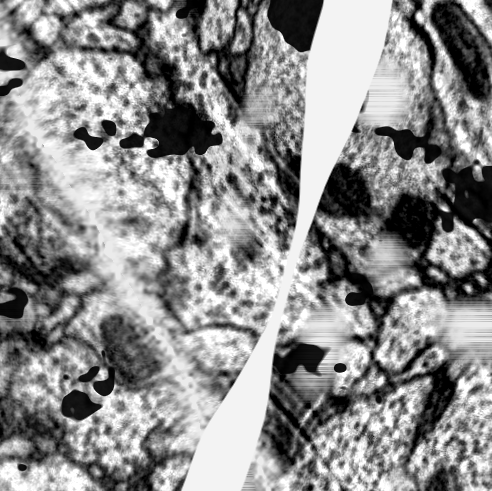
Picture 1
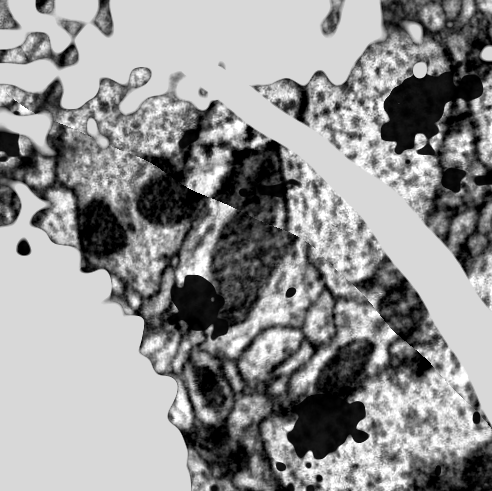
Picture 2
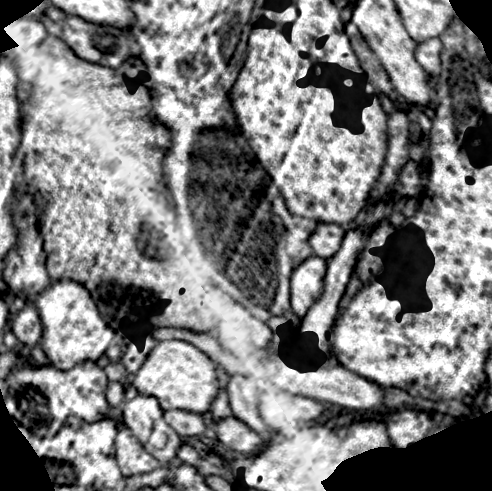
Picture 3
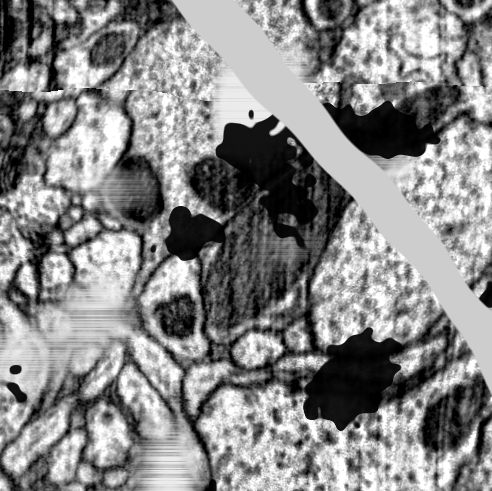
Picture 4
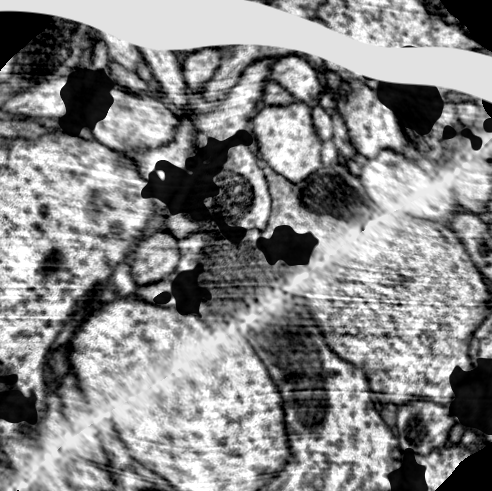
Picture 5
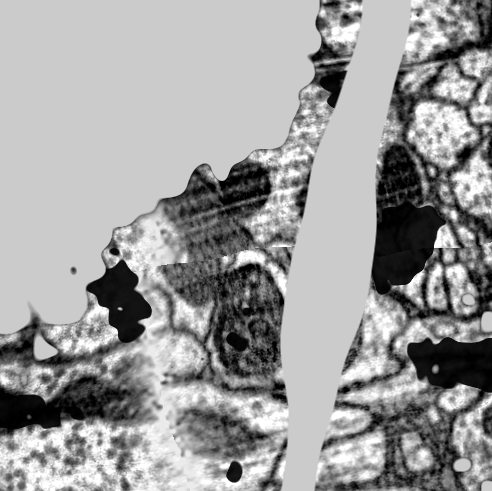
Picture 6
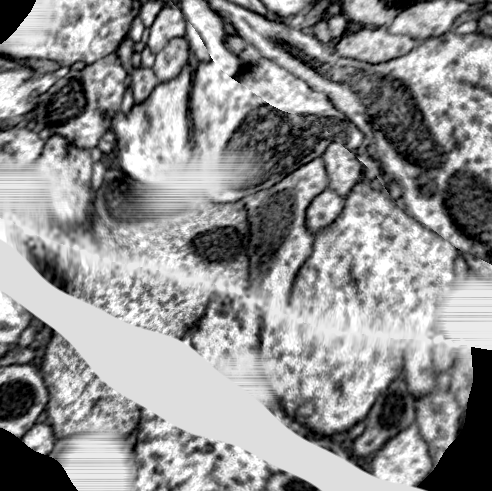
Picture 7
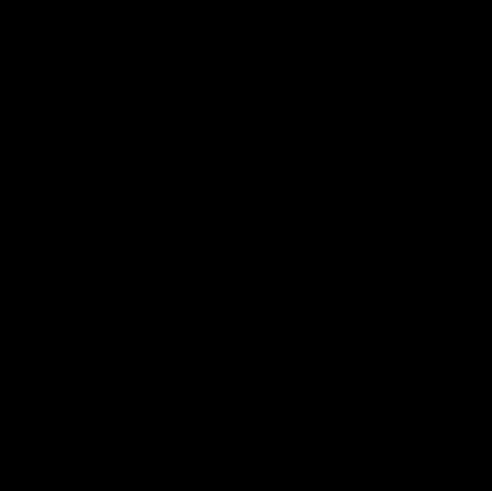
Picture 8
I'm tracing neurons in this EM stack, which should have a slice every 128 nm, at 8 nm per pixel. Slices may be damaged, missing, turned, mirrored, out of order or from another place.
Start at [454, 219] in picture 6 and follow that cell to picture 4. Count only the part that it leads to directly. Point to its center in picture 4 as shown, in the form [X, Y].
[109, 223]

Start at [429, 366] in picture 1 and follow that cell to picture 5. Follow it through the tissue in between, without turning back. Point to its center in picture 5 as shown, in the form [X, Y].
[273, 95]

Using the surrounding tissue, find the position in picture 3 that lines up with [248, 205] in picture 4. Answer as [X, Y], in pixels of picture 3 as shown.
[186, 206]

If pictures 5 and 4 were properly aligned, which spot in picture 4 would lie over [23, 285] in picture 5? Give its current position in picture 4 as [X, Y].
[334, 452]

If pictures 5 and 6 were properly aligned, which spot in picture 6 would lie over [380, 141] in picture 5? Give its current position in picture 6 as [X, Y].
[481, 177]

